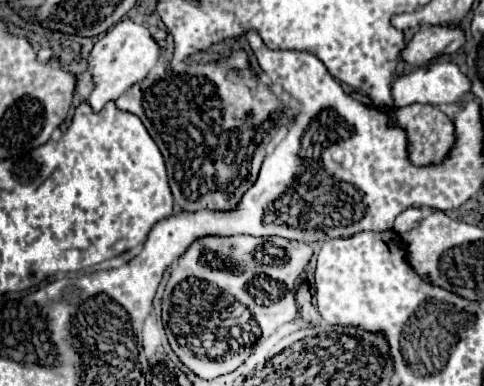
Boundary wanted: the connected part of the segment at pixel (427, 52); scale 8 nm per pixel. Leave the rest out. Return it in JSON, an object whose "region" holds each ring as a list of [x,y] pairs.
{"region":[[[422,26],[400,52],[400,60],[410,66],[422,66],[436,56],[456,52],[464,44],[464,32],[456,26]]]}

